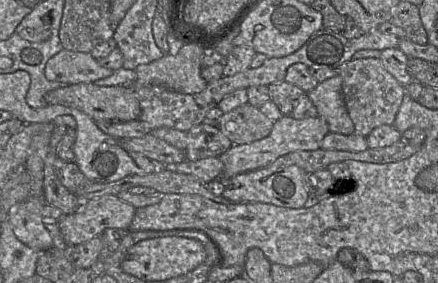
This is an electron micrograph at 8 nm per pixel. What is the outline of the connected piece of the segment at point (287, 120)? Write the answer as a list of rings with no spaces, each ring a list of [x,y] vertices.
[[[283,115],[274,121],[270,134],[249,144],[232,145],[219,156],[223,164],[220,178],[230,179],[238,174],[268,167],[278,157],[296,151],[313,151],[321,147],[323,138],[329,133],[328,125],[320,116],[295,119],[291,115]]]

